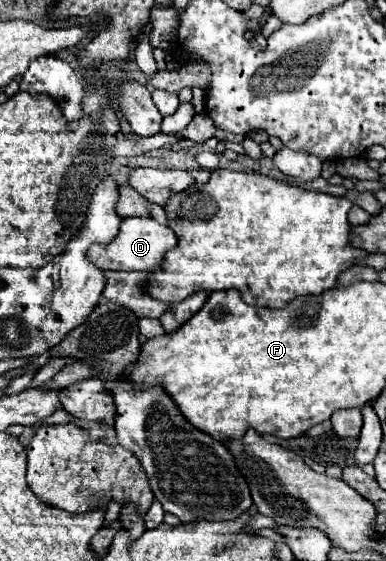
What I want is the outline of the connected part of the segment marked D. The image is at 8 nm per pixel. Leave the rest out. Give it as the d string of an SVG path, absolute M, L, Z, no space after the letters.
M130 216L120 222L118 234L110 244L94 244L86 252L86 256L98 266L100 270L144 270L150 272L154 268L160 268L164 252L176 246L176 234L168 226L158 224L152 218L140 218Z

